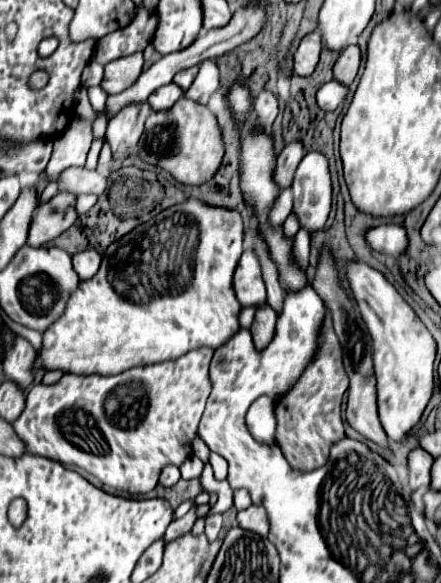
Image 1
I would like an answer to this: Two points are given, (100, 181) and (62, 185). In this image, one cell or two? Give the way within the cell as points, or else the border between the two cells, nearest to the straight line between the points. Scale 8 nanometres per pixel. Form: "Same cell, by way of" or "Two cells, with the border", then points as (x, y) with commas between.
Same cell, by way of (81, 186)

